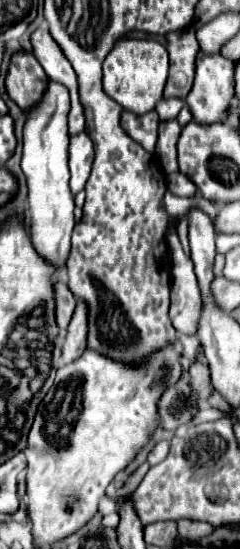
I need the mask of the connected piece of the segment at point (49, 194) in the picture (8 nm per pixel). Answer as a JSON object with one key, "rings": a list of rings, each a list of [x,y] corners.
{"rings":[[[49,82],[49,88],[23,128],[23,160],[21,168],[29,186],[29,238],[37,254],[55,266],[55,276],[63,270],[71,248],[73,220],[73,196],[69,192],[69,138],[67,138],[67,114],[69,114],[69,90],[59,82]]]}

